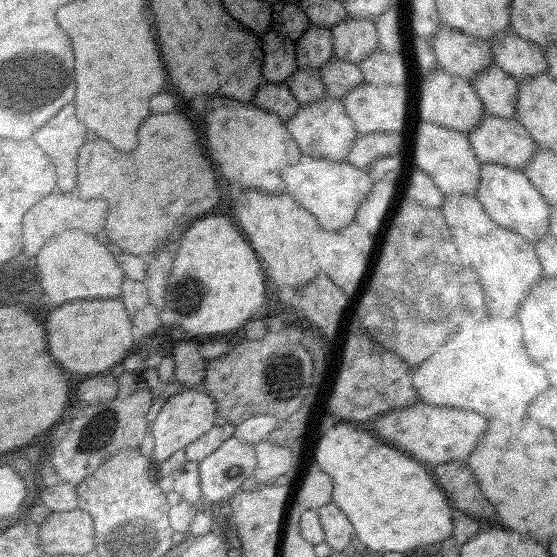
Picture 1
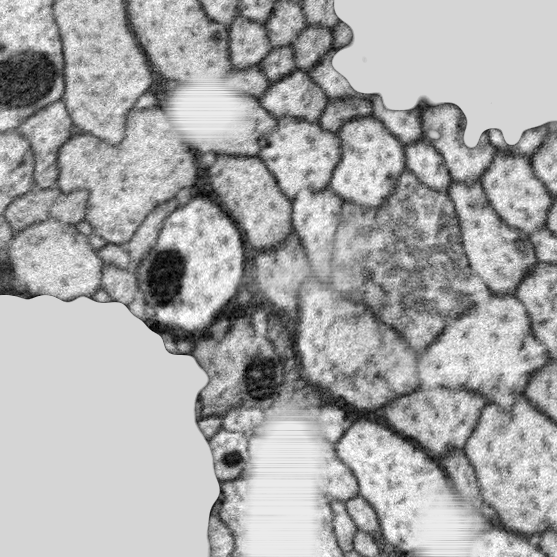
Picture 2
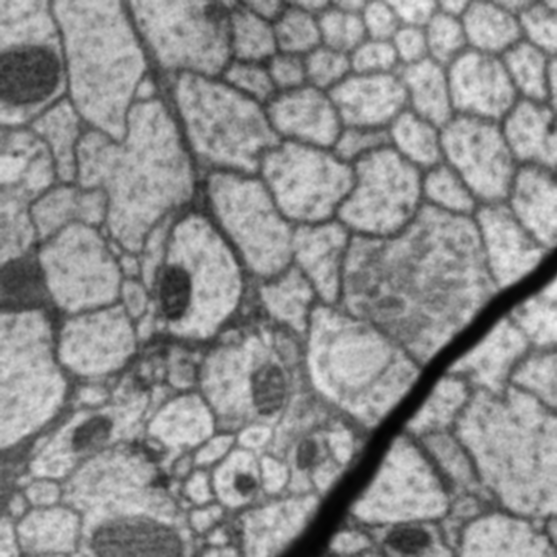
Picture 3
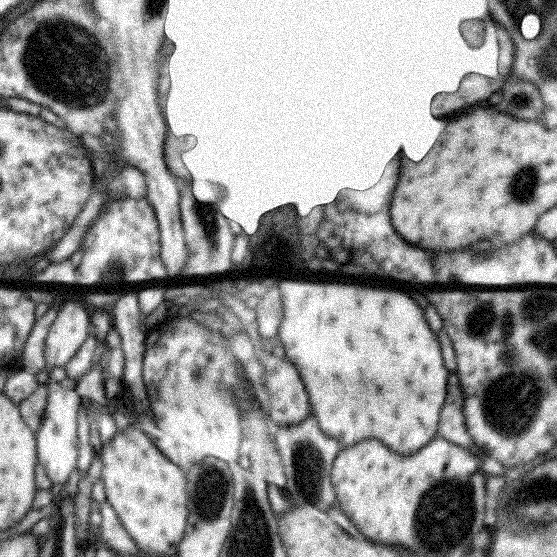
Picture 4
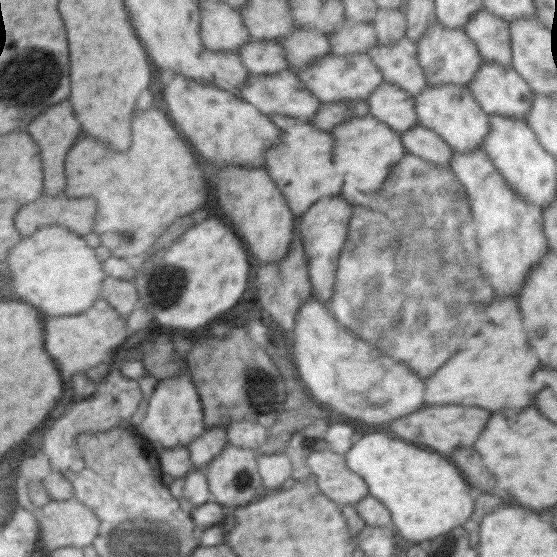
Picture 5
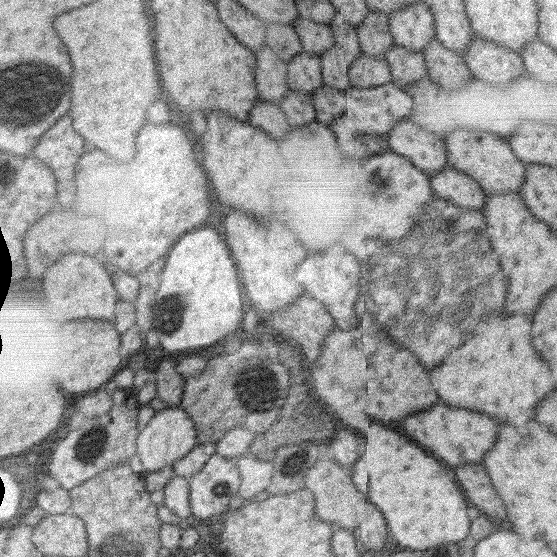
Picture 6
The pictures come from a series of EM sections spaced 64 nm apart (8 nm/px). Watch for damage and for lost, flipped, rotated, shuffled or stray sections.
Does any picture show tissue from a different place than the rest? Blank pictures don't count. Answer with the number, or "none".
4

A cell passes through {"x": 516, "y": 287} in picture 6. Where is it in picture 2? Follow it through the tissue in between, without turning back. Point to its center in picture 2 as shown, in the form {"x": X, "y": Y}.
{"x": 501, "y": 256}

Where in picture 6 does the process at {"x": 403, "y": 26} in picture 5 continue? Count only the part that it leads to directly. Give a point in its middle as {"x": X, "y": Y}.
{"x": 409, "y": 67}

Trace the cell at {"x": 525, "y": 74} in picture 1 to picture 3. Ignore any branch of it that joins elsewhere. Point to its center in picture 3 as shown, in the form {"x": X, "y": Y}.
{"x": 552, "y": 34}

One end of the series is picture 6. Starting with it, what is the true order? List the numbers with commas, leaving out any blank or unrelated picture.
6, 1, 3, 2, 5

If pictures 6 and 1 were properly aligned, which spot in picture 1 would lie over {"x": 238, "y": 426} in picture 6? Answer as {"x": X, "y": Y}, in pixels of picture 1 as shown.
{"x": 261, "y": 412}

